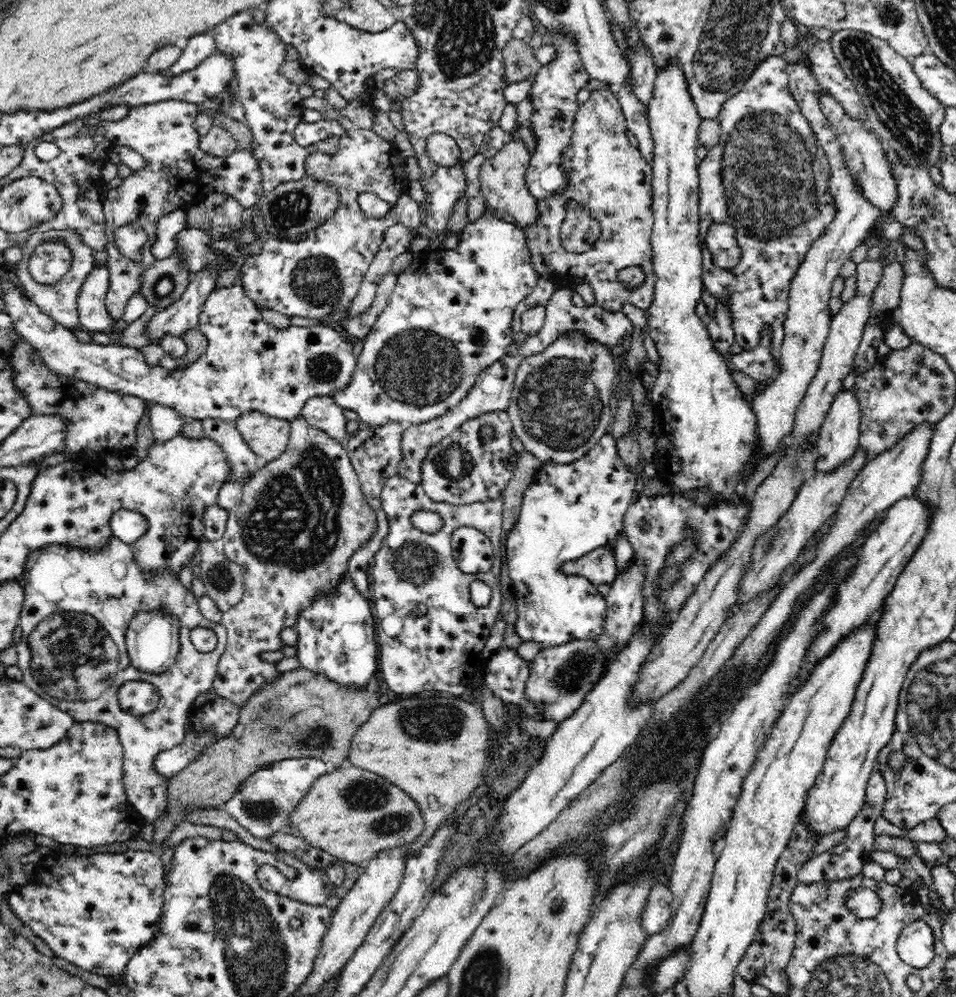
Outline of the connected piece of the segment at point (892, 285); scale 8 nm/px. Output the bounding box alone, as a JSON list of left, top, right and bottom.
[872,262,904,317]

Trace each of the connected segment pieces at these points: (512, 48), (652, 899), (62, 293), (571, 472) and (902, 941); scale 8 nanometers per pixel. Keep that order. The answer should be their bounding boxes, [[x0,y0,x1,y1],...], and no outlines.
[[502,38,541,84],[640,883,672,936],[16,229,96,330],[505,433,641,650],[897,919,935,968]]

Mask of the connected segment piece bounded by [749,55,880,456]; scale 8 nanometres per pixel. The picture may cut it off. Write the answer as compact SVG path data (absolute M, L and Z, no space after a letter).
M806 55L796 63L787 64L788 88L792 93L792 98L796 99L796 104L801 114L810 123L811 130L814 131L817 142L820 143L820 148L824 151L825 158L829 164L828 194L833 198L835 216L833 217L833 222L827 226L825 232L814 242L811 250L805 255L805 260L800 264L792 279L789 289L788 312L784 324L782 324L784 325L784 340L780 348L781 356L778 362L778 373L766 383L764 390L759 395L756 395L754 400L749 401L758 419L758 433L764 447L766 447L767 456L772 456L780 448L780 442L789 437L789 433L792 432L793 417L796 416L797 405L804 398L808 384L812 382L812 379L818 373L825 340L828 336L832 320L832 315L828 310L828 304L831 300L832 283L839 276L842 264L845 264L850 259L851 253L860 244L863 244L869 236L872 236L871 231L876 229L880 222L879 210L872 206L872 203L868 202L864 195L859 194L859 190L853 184L852 178L849 178L847 170L845 170L845 164L843 164L839 154L839 146L837 146L837 142L833 138L832 130L829 130L828 122L825 122L824 114L821 114L819 104L817 104L817 92L822 86L818 84L818 79L814 76L814 72L810 70L810 63L804 64L803 60L805 58Z

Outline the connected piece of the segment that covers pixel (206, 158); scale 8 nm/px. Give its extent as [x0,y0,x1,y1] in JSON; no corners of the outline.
[88,100,264,321]

